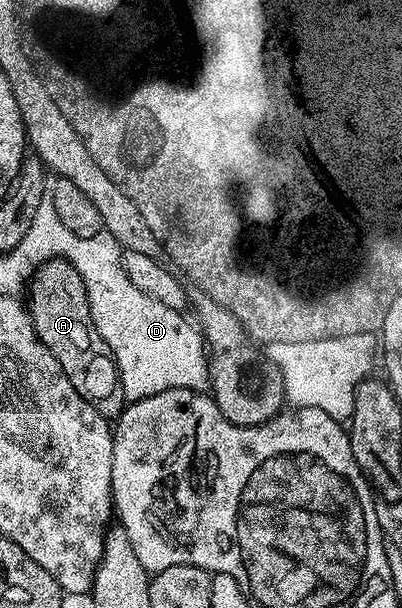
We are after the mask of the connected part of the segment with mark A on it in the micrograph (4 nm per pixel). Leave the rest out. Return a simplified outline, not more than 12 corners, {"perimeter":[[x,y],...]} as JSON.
{"perimeter":[[46,260],[25,307],[73,390],[103,416],[125,407],[84,283]]}

